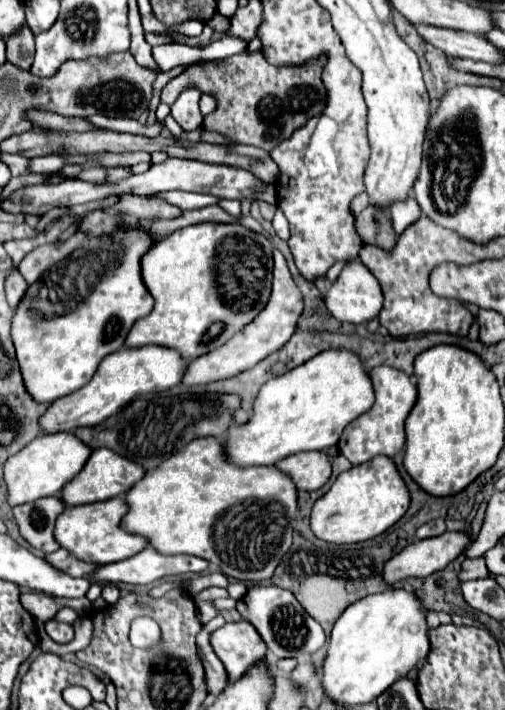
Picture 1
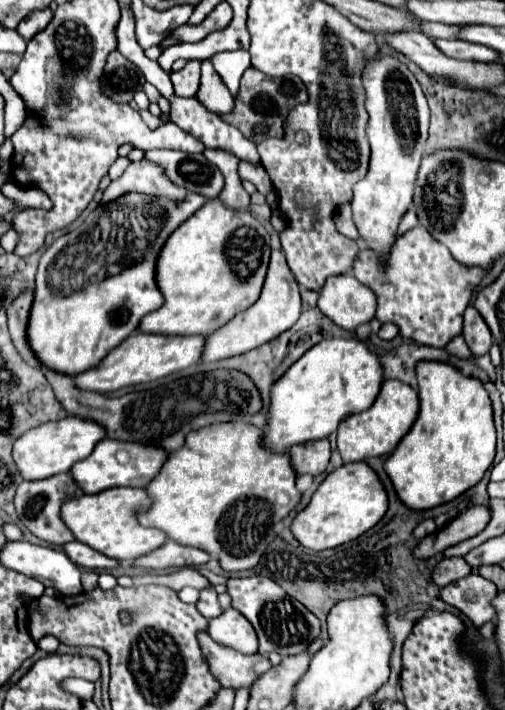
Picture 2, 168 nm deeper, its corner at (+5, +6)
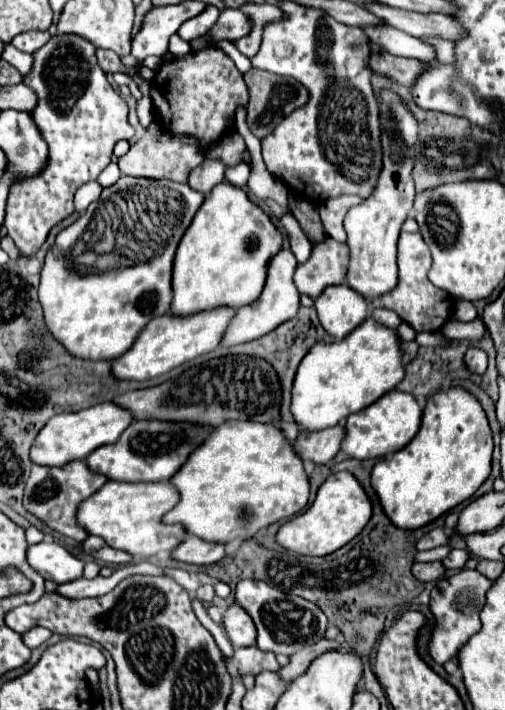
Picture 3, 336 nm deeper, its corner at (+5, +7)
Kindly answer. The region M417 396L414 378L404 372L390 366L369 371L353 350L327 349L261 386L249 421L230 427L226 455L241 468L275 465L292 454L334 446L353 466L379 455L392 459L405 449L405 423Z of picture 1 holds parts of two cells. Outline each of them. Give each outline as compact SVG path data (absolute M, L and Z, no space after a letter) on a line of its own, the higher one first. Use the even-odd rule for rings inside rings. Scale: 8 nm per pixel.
M327 349L296 368L284 370L281 375L267 380L261 386L253 404L253 415L244 425L230 427L225 438L229 460L241 468L254 465L275 465L283 458L306 451L327 451L337 446L346 426L372 408L375 392L369 370L361 355L349 349Z
M380 366L370 369L369 376L375 392L374 405L368 412L361 414L346 426L337 444L339 453L344 455L353 466L365 464L379 455L392 459L405 449L405 423L418 396L414 378L400 370L390 366Z

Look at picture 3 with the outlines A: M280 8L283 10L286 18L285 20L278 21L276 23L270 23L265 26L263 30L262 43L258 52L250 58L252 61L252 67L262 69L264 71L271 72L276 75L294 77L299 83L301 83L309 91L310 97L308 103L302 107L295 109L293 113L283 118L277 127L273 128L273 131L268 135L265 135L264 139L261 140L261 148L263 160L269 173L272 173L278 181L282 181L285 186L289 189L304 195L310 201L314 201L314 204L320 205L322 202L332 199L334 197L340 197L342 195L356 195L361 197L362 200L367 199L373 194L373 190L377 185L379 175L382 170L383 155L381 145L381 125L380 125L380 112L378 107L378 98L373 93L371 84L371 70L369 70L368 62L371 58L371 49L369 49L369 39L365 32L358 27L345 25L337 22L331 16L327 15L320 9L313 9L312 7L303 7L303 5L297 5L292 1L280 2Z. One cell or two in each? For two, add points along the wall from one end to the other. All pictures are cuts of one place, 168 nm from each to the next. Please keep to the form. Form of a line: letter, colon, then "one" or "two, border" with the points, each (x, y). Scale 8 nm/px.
A: one

